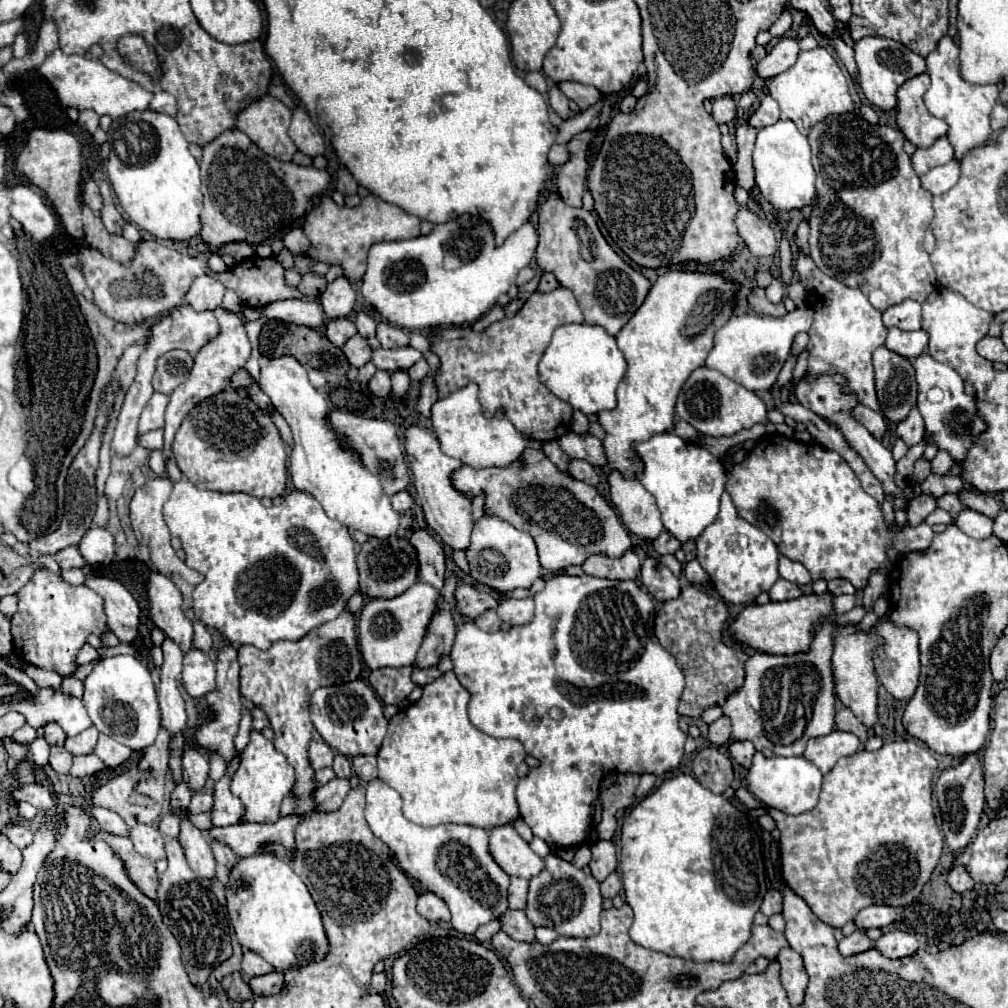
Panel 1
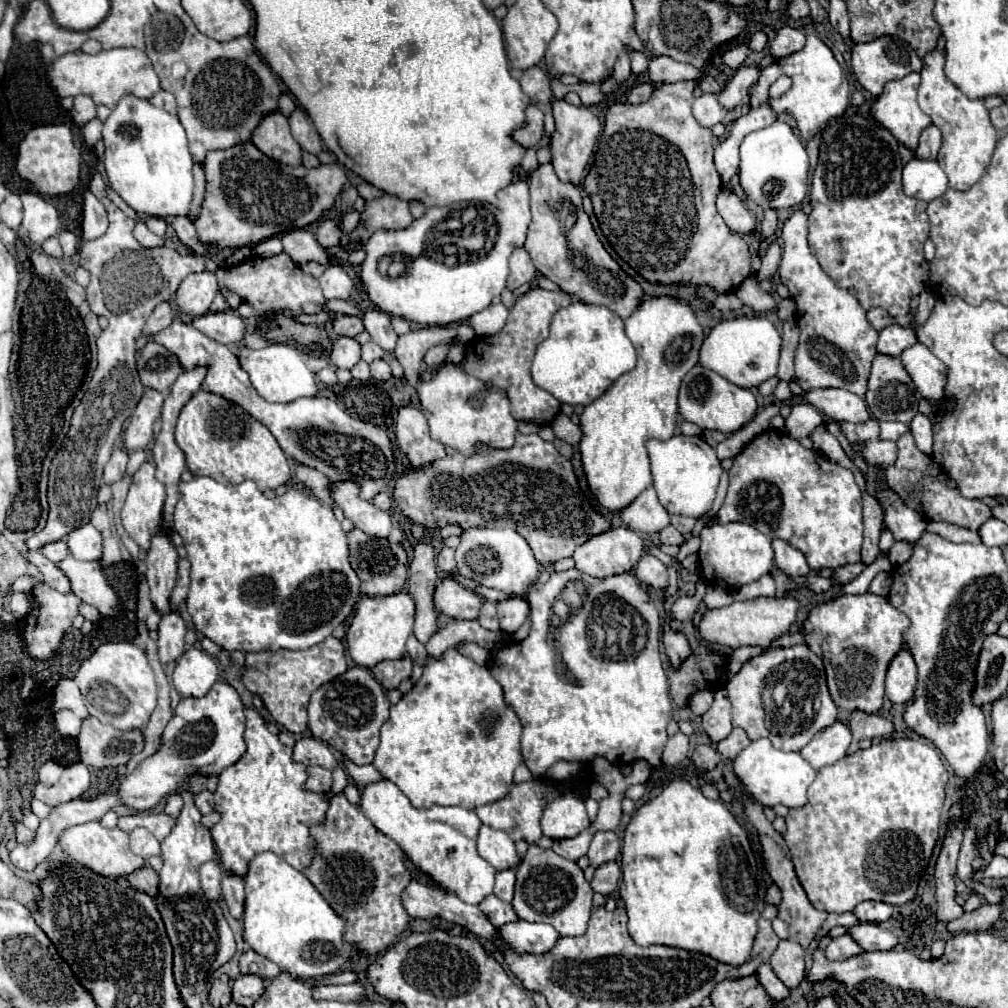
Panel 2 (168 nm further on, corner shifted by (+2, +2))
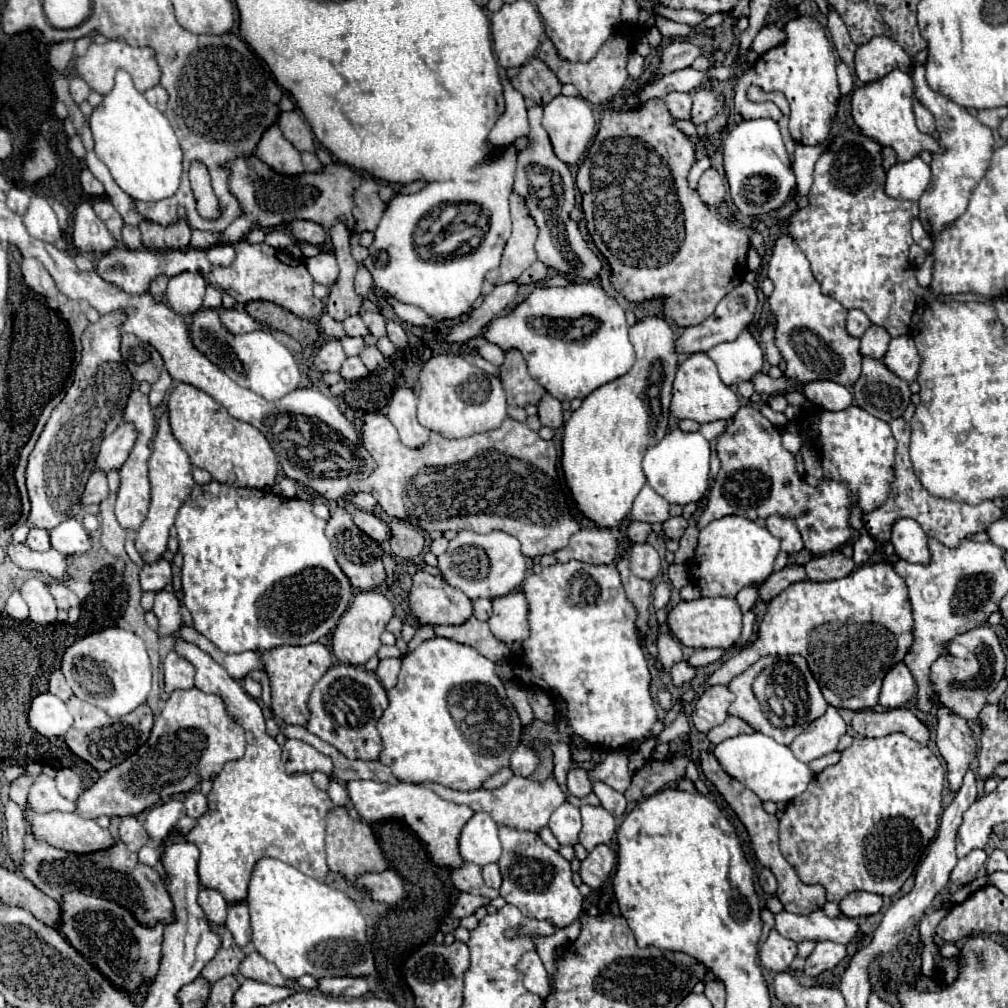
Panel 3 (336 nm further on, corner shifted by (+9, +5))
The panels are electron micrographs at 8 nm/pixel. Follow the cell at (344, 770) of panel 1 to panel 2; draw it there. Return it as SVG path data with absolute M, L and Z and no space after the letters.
M337 766L333 770L333 786L331 786L331 792L333 794L341 794L345 786L347 786L347 774L345 774L345 770L341 766Z

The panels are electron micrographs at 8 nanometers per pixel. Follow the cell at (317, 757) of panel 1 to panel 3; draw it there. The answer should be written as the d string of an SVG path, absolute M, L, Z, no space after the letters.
M288 739L282 747L282 761L288 773L312 773L312 771L324 771L326 775L332 775L332 761L330 757L318 753L312 745Z

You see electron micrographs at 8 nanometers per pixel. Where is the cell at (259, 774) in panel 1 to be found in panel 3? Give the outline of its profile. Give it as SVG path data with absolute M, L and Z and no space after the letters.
M186 641L176 643L176 653L180 657L186 657L196 667L196 677L194 683L200 691L204 693L218 693L228 707L228 713L244 727L246 731L246 753L238 761L228 761L218 777L214 779L214 787L208 793L208 811L198 819L198 825L186 835L190 843L194 843L200 849L200 859L198 859L198 877L200 885L210 885L212 889L218 889L226 901L244 901L246 899L246 889L250 881L252 867L258 859L262 857L274 857L284 863L290 863L292 867L300 869L308 877L314 877L318 881L328 881L332 883L336 875L328 871L326 865L326 851L324 851L324 833L326 833L326 813L334 807L330 801L328 793L318 789L308 773L298 773L298 775L288 775L284 771L284 765L280 761L280 745L266 733L264 725L264 715L260 705L242 689L242 685L232 679L222 665L218 665L212 657L202 653L196 645L190 645Z

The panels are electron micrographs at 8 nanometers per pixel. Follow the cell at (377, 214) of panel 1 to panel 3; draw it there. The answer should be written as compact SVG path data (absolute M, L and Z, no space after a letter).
M294 221L290 227L292 227L292 233L294 233L294 237L298 241L312 243L312 245L322 245L324 239L326 239L326 231L318 223L312 223L312 221Z

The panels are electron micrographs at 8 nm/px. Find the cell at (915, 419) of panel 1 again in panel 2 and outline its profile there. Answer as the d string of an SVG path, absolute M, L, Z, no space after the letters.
M911 432L903 434L897 440L897 446L899 446L899 458L897 458L897 462L891 468L885 470L885 482L887 482L889 488L893 488L893 492L897 492L901 496L901 500L909 508L919 512L929 522L957 524L957 526L969 528L973 532L977 532L981 528L981 524L993 516L991 508L985 502L963 498L957 490L949 488L943 468L929 454L921 452L915 446L915 440L913 440Z

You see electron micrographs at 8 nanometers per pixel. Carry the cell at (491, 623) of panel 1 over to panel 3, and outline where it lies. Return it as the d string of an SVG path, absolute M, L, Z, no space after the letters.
M476 599L474 601L474 617L480 621L488 621L492 615L492 601L490 599Z

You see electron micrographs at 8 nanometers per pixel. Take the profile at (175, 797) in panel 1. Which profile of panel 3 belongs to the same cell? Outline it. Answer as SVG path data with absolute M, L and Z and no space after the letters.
M176 799L154 807L146 817L146 831L148 831L150 839L154 839L158 843L164 841L166 835L172 831L172 827L178 823L182 813L184 813L184 805L182 805L182 801L176 801Z

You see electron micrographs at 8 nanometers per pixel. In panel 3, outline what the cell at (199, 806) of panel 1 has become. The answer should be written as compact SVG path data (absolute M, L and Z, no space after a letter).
M190 791L190 793L186 795L186 799L184 799L184 807L186 807L186 815L198 819L200 815L206 813L208 801L206 801L206 797L204 797L200 791Z

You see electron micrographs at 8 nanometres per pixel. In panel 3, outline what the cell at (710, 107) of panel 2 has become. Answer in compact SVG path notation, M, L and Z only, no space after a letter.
M670 93L664 97L664 101L670 105L670 113L676 119L690 121L692 119L692 93Z

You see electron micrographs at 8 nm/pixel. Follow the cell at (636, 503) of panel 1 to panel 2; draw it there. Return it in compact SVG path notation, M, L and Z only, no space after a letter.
M649 486L645 492L641 492L635 498L631 506L621 510L621 520L625 526L629 526L635 532L655 534L655 532L661 532L665 526L669 526L671 516L661 506L655 488Z

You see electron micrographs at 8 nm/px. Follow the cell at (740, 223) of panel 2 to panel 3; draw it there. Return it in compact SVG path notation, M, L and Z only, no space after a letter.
M708 169L700 177L696 191L698 191L702 203L708 205L708 207L720 207L724 203L724 197L726 197L724 179L718 175L716 169Z

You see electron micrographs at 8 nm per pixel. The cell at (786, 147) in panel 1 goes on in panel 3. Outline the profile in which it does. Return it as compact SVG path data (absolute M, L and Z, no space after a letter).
M750 119L736 125L722 143L724 171L730 185L730 195L744 215L764 215L786 203L796 189L790 155L784 147L778 123L772 119Z

